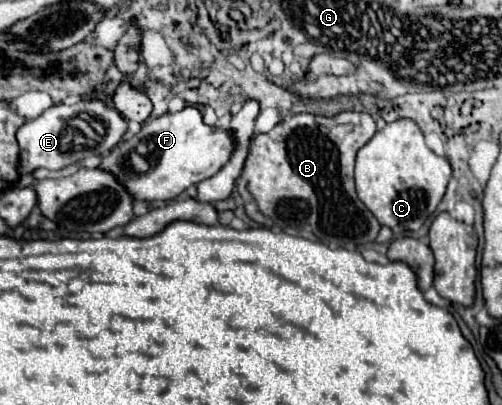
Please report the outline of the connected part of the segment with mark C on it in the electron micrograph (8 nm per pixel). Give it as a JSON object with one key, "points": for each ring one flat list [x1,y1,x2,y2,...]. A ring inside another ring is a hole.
{"points":[[412,119,386,123,382,131,356,153,356,193,358,199,374,213,380,225,390,227,396,235,418,231,424,221,436,211,452,177,446,157,436,155,426,147,420,127]]}

